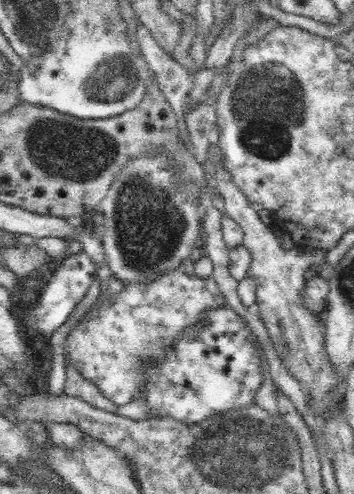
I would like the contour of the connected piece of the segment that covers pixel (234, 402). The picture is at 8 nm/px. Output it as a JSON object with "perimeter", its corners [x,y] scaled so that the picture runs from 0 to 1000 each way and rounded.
{"perimeter":[[[653,626],[610,632],[596,650],[593,662],[562,672],[559,684],[554,678],[528,678],[528,686],[508,696],[472,735],[449,743],[446,751],[429,753],[435,771],[415,783],[404,806],[446,840],[548,854],[599,836],[718,814],[715,800],[737,781],[732,731],[706,694],[718,680],[681,640],[669,640]]]}

